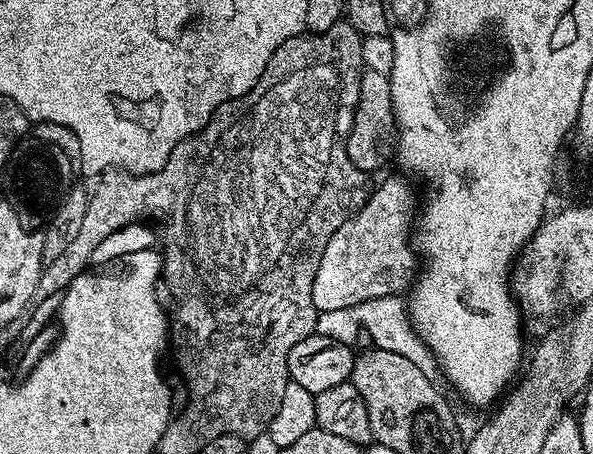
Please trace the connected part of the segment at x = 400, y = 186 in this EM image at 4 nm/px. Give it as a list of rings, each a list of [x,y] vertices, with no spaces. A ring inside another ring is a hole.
[[[386,179],[378,188],[375,186],[363,207],[332,233],[312,285],[312,301],[318,312],[348,309],[369,299],[396,295],[413,284],[416,251],[412,246],[412,224],[416,203],[414,207],[414,191],[402,179]]]

